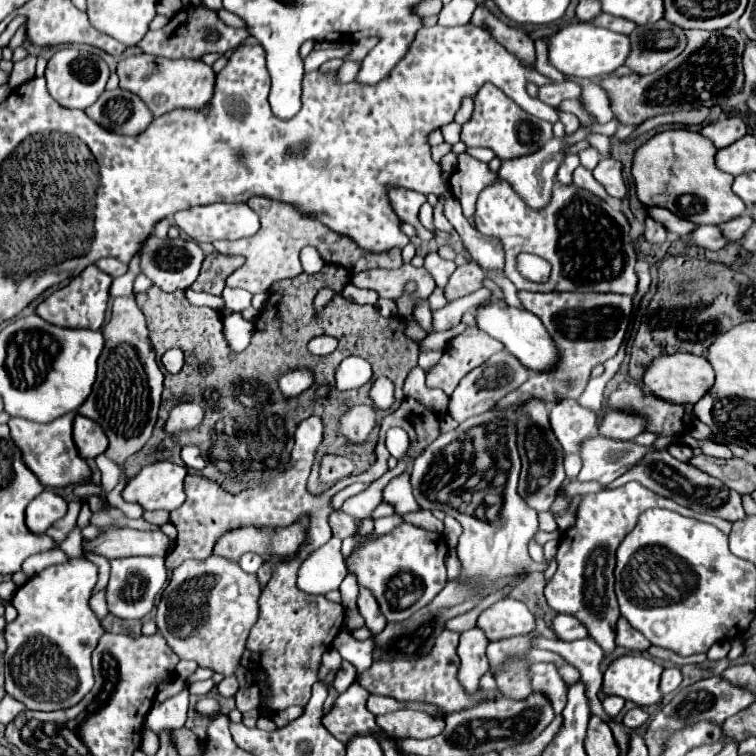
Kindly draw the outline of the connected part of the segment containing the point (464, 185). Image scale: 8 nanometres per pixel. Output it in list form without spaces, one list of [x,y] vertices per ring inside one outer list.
[[[468,153],[458,155],[458,165],[450,177],[450,191],[462,203],[466,219],[472,219],[478,193],[498,181],[498,173],[490,171],[488,163],[474,159]]]

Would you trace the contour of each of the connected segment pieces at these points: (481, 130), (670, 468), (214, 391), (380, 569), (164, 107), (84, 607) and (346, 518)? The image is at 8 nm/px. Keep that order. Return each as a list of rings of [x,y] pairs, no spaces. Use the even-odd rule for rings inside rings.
[[[492,83],[478,91],[474,97],[474,115],[462,127],[462,141],[468,147],[490,147],[504,161],[510,157],[526,157],[528,153],[536,153],[536,149],[542,149],[542,145],[552,137],[552,123],[528,115]]]
[[[650,451],[648,457],[644,457],[640,461],[640,465],[634,465],[632,469],[628,469],[628,473],[620,475],[610,485],[610,489],[622,487],[628,481],[638,481],[640,485],[648,487],[650,491],[664,495],[664,497],[670,497],[676,503],[690,507],[696,513],[710,513],[710,515],[716,515],[716,517],[722,517],[722,519],[728,519],[728,521],[740,521],[740,519],[746,517],[740,493],[728,489],[722,481],[716,481],[716,477],[696,469],[694,465],[674,459],[668,451]]]
[[[324,265],[322,271],[314,275],[300,273],[298,277],[276,281],[276,285],[268,289],[270,297],[258,315],[258,331],[252,337],[250,347],[242,353],[234,353],[228,347],[220,329],[220,313],[210,307],[192,305],[186,299],[184,291],[164,293],[158,287],[150,287],[148,291],[136,295],[136,303],[146,315],[150,341],[154,345],[158,363],[164,351],[168,351],[170,347],[178,347],[186,355],[186,363],[182,371],[176,375],[168,373],[160,363],[160,369],[164,373],[164,393],[162,393],[162,407],[158,413],[158,433],[162,421],[168,419],[170,409],[182,401],[196,401],[204,409],[204,421],[196,429],[180,433],[178,445],[170,451],[154,451],[160,441],[158,433],[154,433],[152,441],[148,441],[142,451],[128,457],[128,461],[122,465],[126,477],[136,475],[142,465],[152,461],[172,461],[182,465],[180,449],[184,445],[198,445],[206,461],[206,469],[200,471],[200,475],[204,475],[210,481],[216,481],[226,491],[240,493],[242,489],[268,483],[288,465],[290,449],[294,445],[294,431],[298,423],[314,415],[316,409],[320,409],[316,401],[324,401],[324,397],[316,397],[314,387],[294,399],[282,397],[276,385],[278,375],[298,367],[314,369],[316,377],[320,379],[316,385],[334,385],[332,383],[334,371],[340,365],[340,361],[350,355],[358,355],[372,365],[374,373],[386,375],[394,383],[396,387],[394,409],[396,409],[404,399],[402,383],[408,377],[410,369],[418,365],[418,343],[410,341],[404,335],[402,319],[398,317],[384,319],[374,305],[356,305],[344,299],[342,287],[348,281],[350,281],[348,271],[344,271],[338,265]],[[324,287],[332,289],[334,297],[318,313],[314,309],[314,297]],[[316,335],[336,337],[338,339],[336,351],[326,357],[310,355],[306,343]],[[202,363],[210,363],[212,371],[202,373],[200,371]]]
[[[402,523],[394,531],[370,539],[362,547],[354,549],[346,559],[348,571],[356,575],[360,587],[366,587],[376,597],[386,621],[404,621],[418,609],[428,605],[446,585],[446,541],[436,531]]]
[[[134,55],[118,63],[120,89],[136,93],[142,101],[146,101],[148,109],[154,117],[170,113],[174,109],[204,109],[212,101],[216,73],[202,61],[190,59],[164,59],[154,55]]]
[[[86,557],[68,559],[60,565],[52,565],[44,569],[40,575],[32,577],[28,583],[24,583],[14,599],[12,605],[18,609],[18,617],[12,623],[6,623],[6,691],[20,703],[24,703],[28,709],[34,711],[58,711],[68,709],[82,701],[82,697],[92,689],[94,677],[92,677],[92,665],[90,665],[90,653],[94,651],[98,639],[106,633],[96,613],[90,609],[88,599],[96,587],[98,581],[98,567],[90,563]],[[70,631],[70,645],[60,645]]]
[[[336,509],[336,511],[330,515],[332,533],[334,533],[334,537],[338,537],[338,539],[346,539],[346,537],[354,535],[354,533],[356,533],[356,523],[358,523],[358,519],[352,517],[352,515],[348,515],[348,513],[344,513],[342,509]]]

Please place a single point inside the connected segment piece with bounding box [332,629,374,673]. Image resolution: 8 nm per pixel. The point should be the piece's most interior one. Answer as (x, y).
(359, 653)

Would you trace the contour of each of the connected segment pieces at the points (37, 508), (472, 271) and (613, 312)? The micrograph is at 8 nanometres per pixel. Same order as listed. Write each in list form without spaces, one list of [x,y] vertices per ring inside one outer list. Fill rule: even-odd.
[[[44,489],[26,509],[26,525],[32,533],[44,533],[67,512],[68,503],[50,489]]]
[[[474,261],[460,265],[452,273],[452,277],[450,277],[448,285],[446,285],[446,291],[444,291],[446,299],[454,301],[454,299],[458,299],[462,295],[474,293],[476,289],[482,287],[482,279],[484,279],[484,273],[482,273],[482,269]]]
[[[518,291],[520,303],[532,311],[560,349],[560,365],[552,369],[552,373],[530,373],[528,381],[514,389],[506,397],[502,397],[494,409],[506,409],[528,397],[544,399],[546,403],[556,403],[560,399],[578,399],[584,387],[590,381],[590,371],[614,357],[620,343],[624,341],[630,313],[632,313],[632,297],[618,293],[530,293]]]

